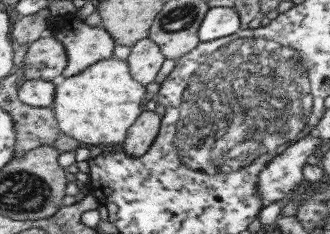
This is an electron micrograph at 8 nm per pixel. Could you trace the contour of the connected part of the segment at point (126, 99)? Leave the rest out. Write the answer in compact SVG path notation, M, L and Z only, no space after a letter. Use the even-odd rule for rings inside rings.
M115 57L96 61L78 75L54 81L54 99L50 107L58 129L82 146L110 145L123 141L126 130L147 99L144 86L130 77L126 61Z

